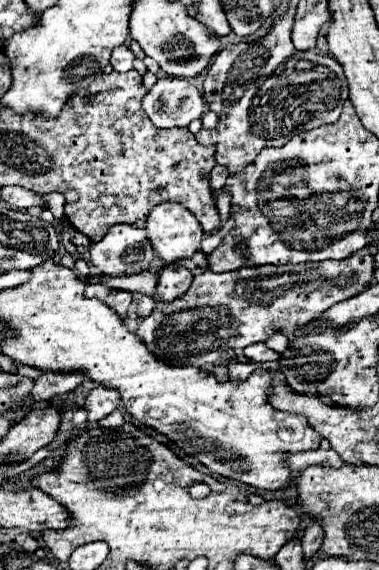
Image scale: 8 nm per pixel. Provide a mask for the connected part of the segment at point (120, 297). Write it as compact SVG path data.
M106 288L104 294L100 296L100 300L104 304L108 304L120 318L126 318L126 312L128 312L128 306L132 302L132 294L126 292L126 290L112 290L112 288Z

